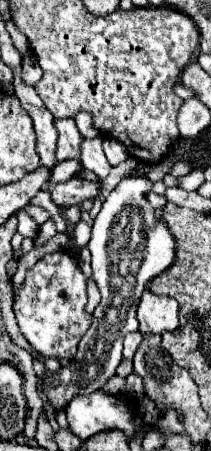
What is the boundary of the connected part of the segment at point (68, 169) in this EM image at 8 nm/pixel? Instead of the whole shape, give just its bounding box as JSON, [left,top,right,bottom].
[49,159,81,186]

